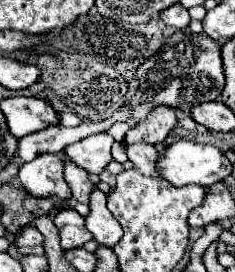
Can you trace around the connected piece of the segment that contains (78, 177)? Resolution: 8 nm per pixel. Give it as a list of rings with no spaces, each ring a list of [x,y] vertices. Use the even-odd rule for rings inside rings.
[[[64,159],[64,179],[68,181],[72,189],[72,197],[80,203],[90,203],[90,193],[94,191],[94,183],[88,179],[88,173],[80,169],[78,165],[72,165],[72,161]]]

